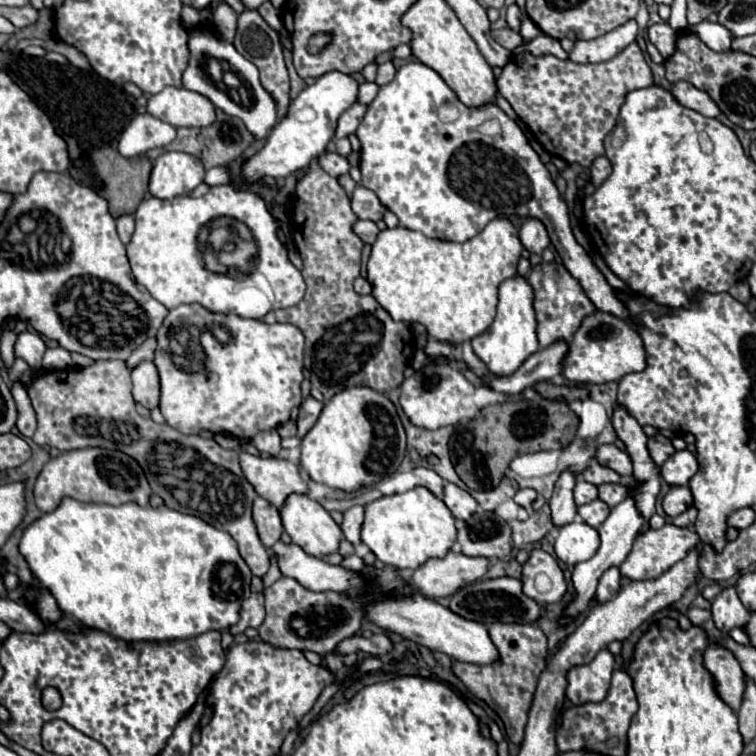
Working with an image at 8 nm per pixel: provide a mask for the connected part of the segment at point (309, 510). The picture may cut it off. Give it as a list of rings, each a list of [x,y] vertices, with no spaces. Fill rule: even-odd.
[[[289,495],[285,505],[281,507],[281,519],[283,519],[283,527],[285,531],[291,535],[291,541],[297,543],[299,547],[303,547],[305,553],[313,555],[313,557],[327,557],[339,551],[339,543],[343,539],[343,531],[341,527],[333,521],[333,517],[329,515],[329,511],[325,511],[317,501],[309,499],[307,495]]]

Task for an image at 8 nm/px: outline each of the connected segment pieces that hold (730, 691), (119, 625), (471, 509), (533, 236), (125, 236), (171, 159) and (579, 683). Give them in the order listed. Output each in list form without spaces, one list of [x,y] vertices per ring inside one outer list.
[[[711,643],[705,651],[705,667],[713,673],[721,699],[733,711],[739,711],[745,693],[745,673],[741,671],[737,657],[727,647],[717,647],[717,643]]]
[[[65,497],[55,511],[25,527],[19,551],[41,589],[55,597],[65,615],[123,641],[173,641],[191,639],[213,629],[223,631],[239,621],[241,603],[251,595],[251,571],[241,559],[233,537],[167,505],[141,507],[125,503],[115,507]]]
[[[453,483],[445,485],[443,503],[449,507],[453,517],[461,519],[461,521],[471,519],[471,515],[477,511],[477,501],[467,491],[463,491],[461,487],[457,487]]]
[[[533,217],[527,219],[523,223],[523,227],[519,229],[519,239],[527,251],[537,253],[537,255],[541,255],[543,249],[549,247],[549,233],[547,233],[545,225]]]
[[[121,215],[121,217],[117,217],[117,231],[119,231],[119,237],[121,237],[123,243],[129,243],[133,227],[135,227],[133,215]]]
[[[167,151],[155,159],[149,193],[157,199],[173,199],[179,195],[187,195],[199,183],[203,183],[203,163],[189,155]]]
[[[601,649],[591,663],[583,667],[573,667],[567,673],[567,699],[573,705],[603,701],[609,693],[613,669],[615,657],[607,649]]]

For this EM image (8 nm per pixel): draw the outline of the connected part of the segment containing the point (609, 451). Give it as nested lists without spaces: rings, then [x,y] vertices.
[[[609,443],[609,445],[599,445],[597,451],[595,451],[595,459],[597,459],[603,467],[609,467],[609,469],[617,471],[617,473],[623,475],[623,477],[631,475],[633,463],[631,463],[629,455],[627,455],[625,451],[621,451],[619,447],[615,447],[613,443]]]

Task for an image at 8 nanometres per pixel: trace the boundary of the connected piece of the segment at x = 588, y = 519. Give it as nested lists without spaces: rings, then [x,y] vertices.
[[[595,499],[595,501],[591,501],[591,503],[581,505],[581,507],[577,509],[577,513],[579,513],[579,517],[581,517],[587,525],[599,527],[599,525],[607,519],[607,515],[609,515],[609,507],[607,507],[601,499]]]

